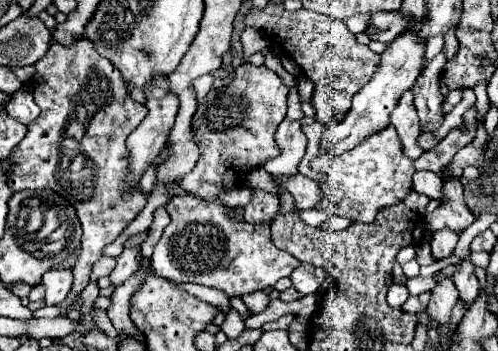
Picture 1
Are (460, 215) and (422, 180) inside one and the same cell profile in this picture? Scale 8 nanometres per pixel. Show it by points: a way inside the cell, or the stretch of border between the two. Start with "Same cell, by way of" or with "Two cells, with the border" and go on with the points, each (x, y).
Two cells, with the border (441, 203), (448, 201), (448, 198), (443, 192), (444, 179)

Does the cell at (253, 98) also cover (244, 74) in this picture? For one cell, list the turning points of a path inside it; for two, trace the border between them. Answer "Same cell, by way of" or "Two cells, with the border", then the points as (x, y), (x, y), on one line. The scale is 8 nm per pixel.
Same cell, by way of (250, 86)

